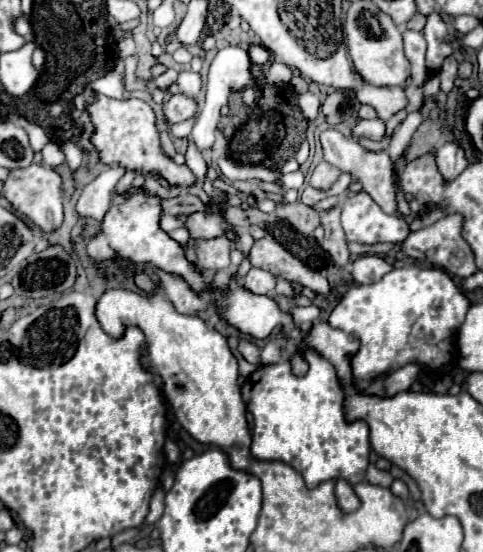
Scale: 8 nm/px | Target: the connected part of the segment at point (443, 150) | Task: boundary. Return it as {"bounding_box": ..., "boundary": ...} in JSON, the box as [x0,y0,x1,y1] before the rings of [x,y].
{"bounding_box":[435,142,467,182],"boundary":[[[455,142],[435,146],[435,162],[437,162],[437,168],[445,182],[455,180],[467,168],[465,152]]]}

